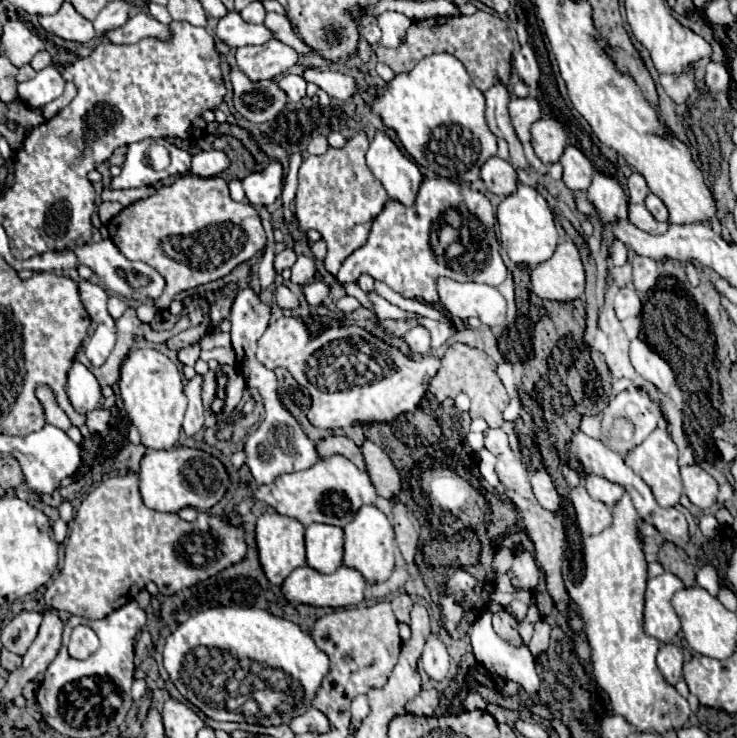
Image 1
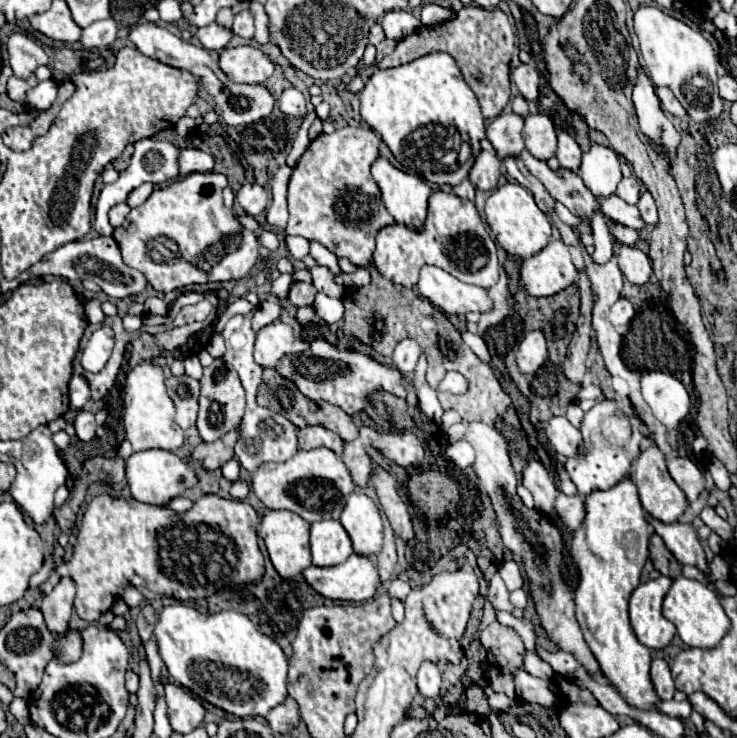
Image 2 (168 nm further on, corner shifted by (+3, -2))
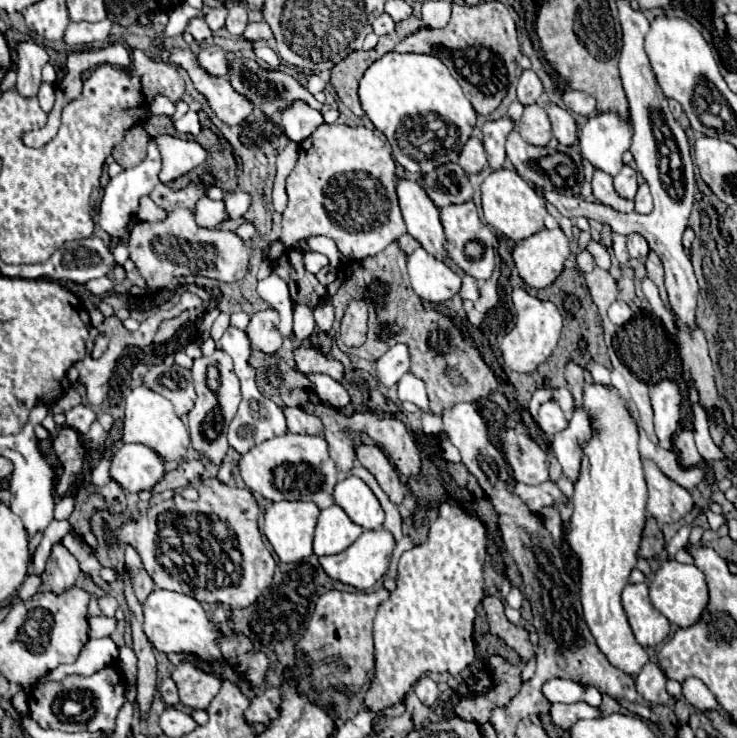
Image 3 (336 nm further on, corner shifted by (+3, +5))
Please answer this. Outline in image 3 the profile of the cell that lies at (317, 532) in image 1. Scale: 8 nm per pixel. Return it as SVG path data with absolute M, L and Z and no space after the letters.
M331 505L329 509L323 509L317 519L313 553L317 557L323 557L345 551L361 533L363 529L355 525L341 507Z

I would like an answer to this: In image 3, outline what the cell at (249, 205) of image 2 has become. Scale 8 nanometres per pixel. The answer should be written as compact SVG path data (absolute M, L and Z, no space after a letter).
M233 191L225 195L225 207L231 219L239 219L247 213L247 209L251 207L251 195L247 195L245 191Z

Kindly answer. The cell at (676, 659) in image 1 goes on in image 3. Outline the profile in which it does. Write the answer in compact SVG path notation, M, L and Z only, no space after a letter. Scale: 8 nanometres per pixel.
M647 663L641 673L637 675L637 691L643 695L645 701L649 703L667 703L671 697L665 689L667 677L663 669L657 663Z

